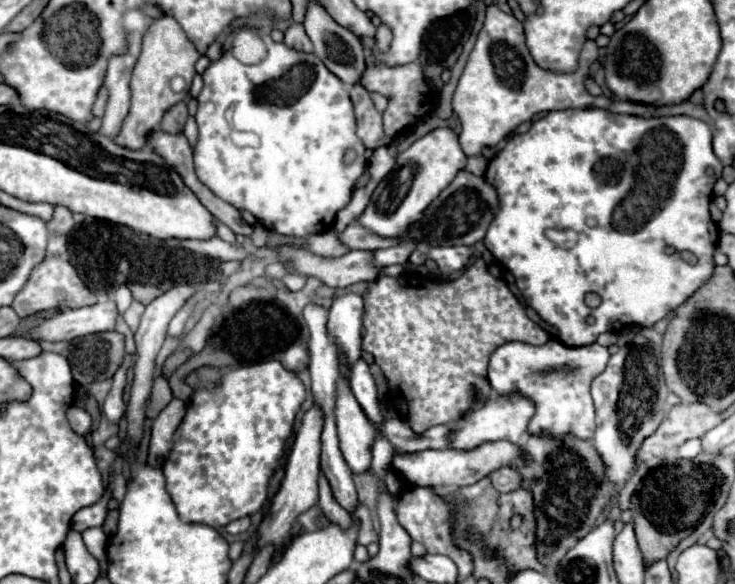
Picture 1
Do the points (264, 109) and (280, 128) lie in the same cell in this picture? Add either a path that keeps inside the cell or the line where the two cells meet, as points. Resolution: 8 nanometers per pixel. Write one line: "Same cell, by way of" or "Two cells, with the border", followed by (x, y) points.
Same cell, by way of (267, 122)

